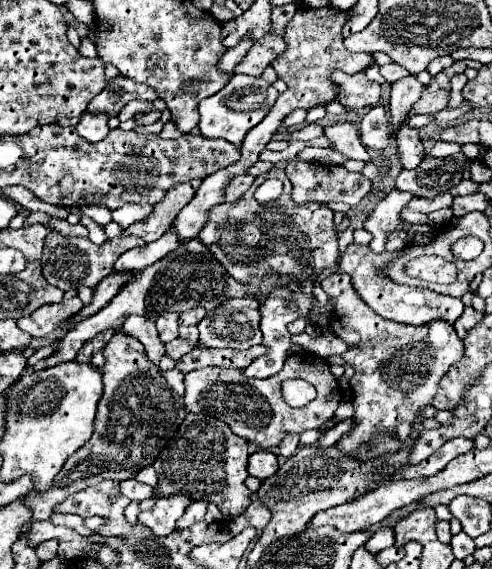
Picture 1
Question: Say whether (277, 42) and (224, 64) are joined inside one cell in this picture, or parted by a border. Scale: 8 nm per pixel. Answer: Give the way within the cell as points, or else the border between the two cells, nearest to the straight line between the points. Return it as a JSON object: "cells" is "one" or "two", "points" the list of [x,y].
{"cells":"two","points":[[234,73],[237,64],[245,58],[254,41]]}

